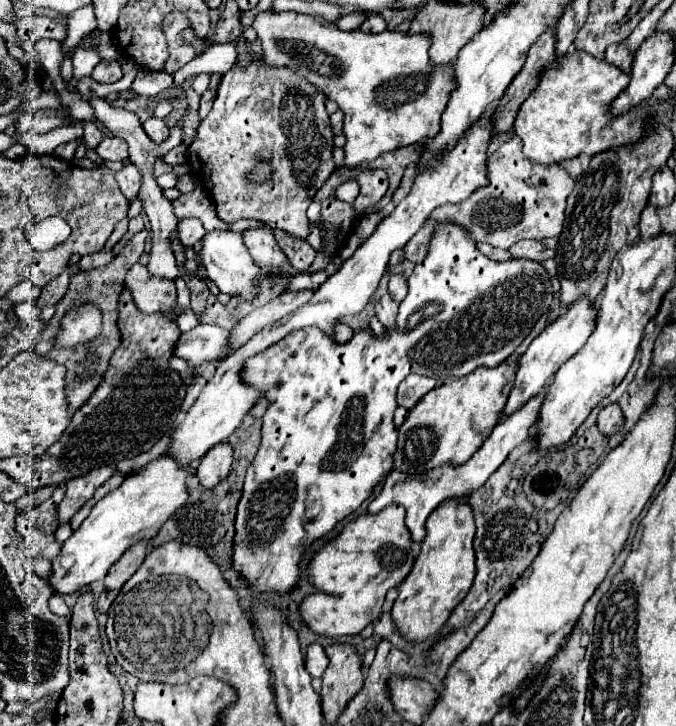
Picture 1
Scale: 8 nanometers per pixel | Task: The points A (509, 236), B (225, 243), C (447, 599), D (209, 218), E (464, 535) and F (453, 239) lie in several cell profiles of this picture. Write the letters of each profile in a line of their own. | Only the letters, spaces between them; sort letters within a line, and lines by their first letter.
A
B
C E
D
F

